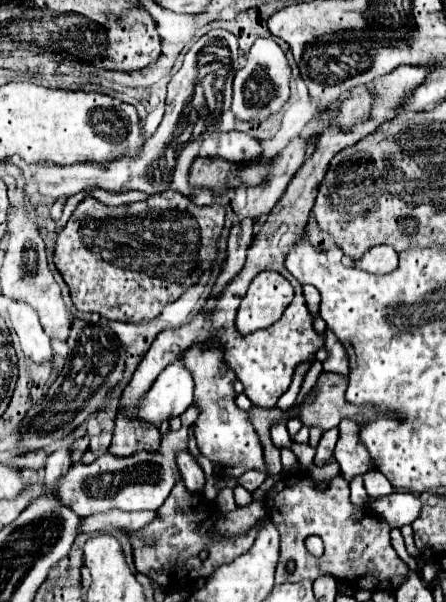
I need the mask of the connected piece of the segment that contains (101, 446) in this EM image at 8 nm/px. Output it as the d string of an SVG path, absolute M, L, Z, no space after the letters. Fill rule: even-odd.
M100 433L100 435L94 435L94 437L90 437L90 451L96 455L96 457L100 457L100 455L104 455L106 451L108 451L108 447L110 447L110 439L112 439L112 433Z

